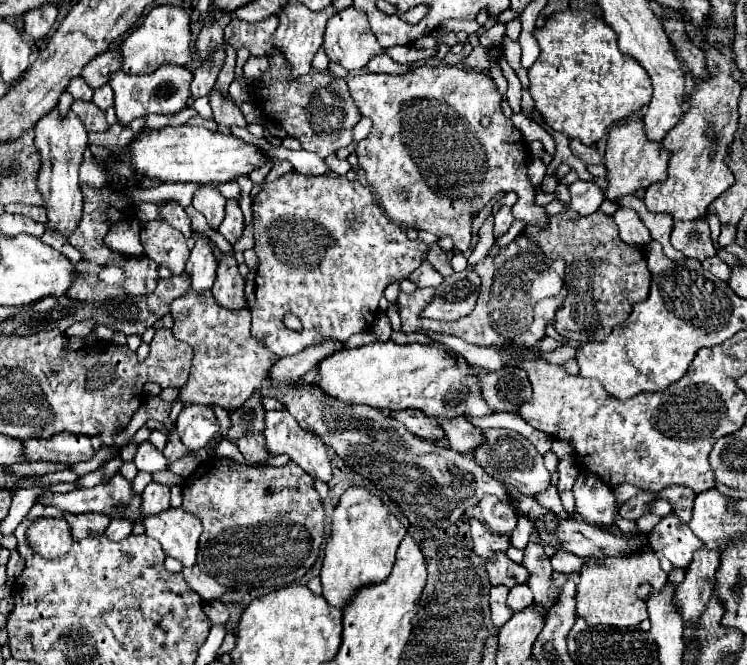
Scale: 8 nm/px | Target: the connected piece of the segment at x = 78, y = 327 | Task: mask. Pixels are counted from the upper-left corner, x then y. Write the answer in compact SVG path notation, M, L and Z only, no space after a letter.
M83 321L83 323L73 323L67 331L65 331L65 335L79 335L79 337L89 337L91 333L93 333L93 329L95 329L95 321Z

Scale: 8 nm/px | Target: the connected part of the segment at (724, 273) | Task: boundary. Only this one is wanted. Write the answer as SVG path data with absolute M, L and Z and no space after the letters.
M709 257L703 261L703 267L707 267L707 271L711 271L717 279L721 281L729 281L731 277L731 269L727 263L723 263L719 257Z

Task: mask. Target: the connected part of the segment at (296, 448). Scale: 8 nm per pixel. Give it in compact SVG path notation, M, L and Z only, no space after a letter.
M283 409L267 411L265 427L271 427L271 441L281 443L281 447L293 447L293 461L305 473L323 483L331 481L331 463L327 449L317 435L301 429L299 423L295 423L295 417Z

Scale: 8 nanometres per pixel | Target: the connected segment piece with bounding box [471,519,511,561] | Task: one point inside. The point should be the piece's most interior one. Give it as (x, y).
(486, 544)

